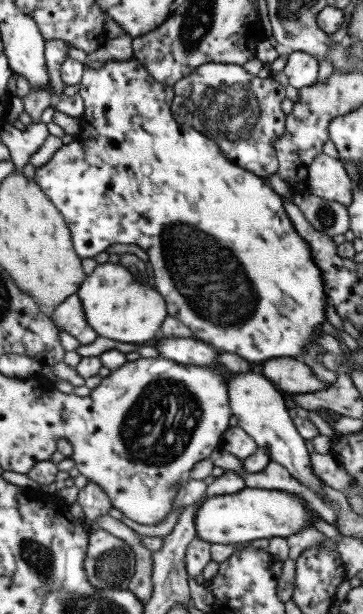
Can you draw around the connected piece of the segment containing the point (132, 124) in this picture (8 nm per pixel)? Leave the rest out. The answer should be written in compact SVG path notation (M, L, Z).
M135 58L127 61L90 61L84 64L80 90L85 109L79 119L81 132L75 139L54 153L54 157L36 168L33 180L52 200L64 216L71 233L74 249L80 260L94 258L111 245L124 243L135 245L154 267L154 288L168 303L168 315L190 327L193 337L214 346L217 350L228 351L246 359L248 362L264 363L276 357L302 359L306 345L314 342L322 333L321 326L326 321L326 308L329 303L324 291L324 279L316 268L310 245L298 235L292 220L284 209L283 199L272 190L266 179L230 162L220 147L208 136L193 128L179 125L171 111L175 93L173 86L160 83L150 75L144 65Z

